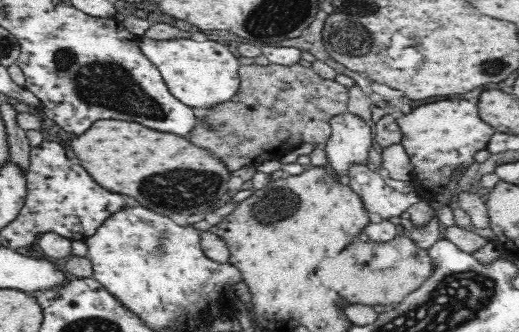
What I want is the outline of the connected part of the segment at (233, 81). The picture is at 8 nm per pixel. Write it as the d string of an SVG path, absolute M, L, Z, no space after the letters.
M143 36L140 47L162 74L169 92L191 109L213 109L231 100L240 89L238 72L241 64L237 54L231 53L219 42L193 38L153 40Z

